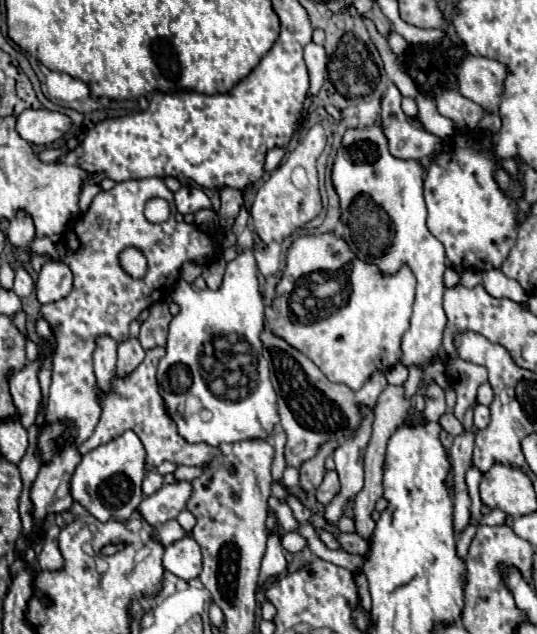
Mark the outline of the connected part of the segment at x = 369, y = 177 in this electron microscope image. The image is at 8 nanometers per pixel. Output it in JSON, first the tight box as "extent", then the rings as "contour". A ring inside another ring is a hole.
{"extent":[332,124,446,366],"contour":[[[380,124],[370,128],[346,130],[342,146],[334,160],[332,182],[338,192],[340,210],[344,220],[344,239],[358,258],[366,258],[382,272],[394,274],[402,264],[408,264],[418,280],[414,312],[410,318],[410,330],[402,338],[402,362],[406,366],[428,366],[430,358],[442,350],[442,332],[446,326],[446,314],[442,308],[444,294],[444,270],[446,254],[440,240],[436,240],[426,228],[426,204],[424,204],[424,166],[416,160],[396,160],[388,152],[388,144],[382,136]],[[378,198],[378,204],[374,204]],[[380,206],[392,206],[390,212]]]}

